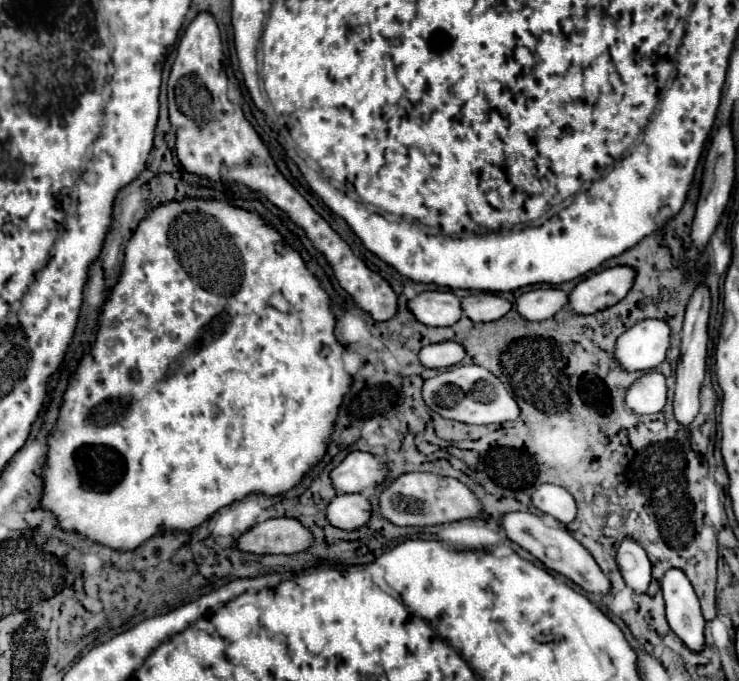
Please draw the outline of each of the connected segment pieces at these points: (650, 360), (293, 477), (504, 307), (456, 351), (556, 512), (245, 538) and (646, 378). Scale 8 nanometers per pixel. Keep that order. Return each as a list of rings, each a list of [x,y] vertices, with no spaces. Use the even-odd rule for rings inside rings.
[[[645,319],[627,329],[615,347],[615,355],[623,369],[649,371],[665,361],[671,345],[671,327],[667,321]]]
[[[183,197],[181,201],[173,199],[173,201],[167,201],[167,203],[157,203],[147,215],[145,219],[137,225],[133,237],[129,239],[127,247],[125,247],[125,257],[123,257],[123,269],[121,269],[121,275],[119,279],[115,281],[115,285],[111,287],[109,291],[109,297],[105,301],[105,305],[101,307],[101,313],[97,317],[97,329],[93,333],[93,341],[87,345],[87,349],[83,351],[81,359],[77,361],[75,369],[71,371],[69,379],[67,379],[67,389],[61,397],[61,405],[59,405],[59,413],[57,413],[57,423],[53,427],[53,431],[47,435],[47,461],[43,465],[43,493],[41,493],[41,499],[39,499],[39,507],[53,513],[55,519],[57,519],[57,527],[61,531],[67,531],[67,533],[79,533],[83,535],[85,539],[93,541],[93,543],[99,543],[99,545],[105,545],[109,549],[115,549],[115,551],[135,551],[137,547],[141,547],[147,539],[151,539],[153,535],[161,535],[165,531],[173,531],[173,533],[181,533],[181,531],[191,531],[191,529],[197,529],[193,527],[193,521],[195,521],[195,511],[201,513],[201,523],[209,521],[211,517],[205,519],[205,511],[219,511],[221,505],[231,505],[235,501],[241,501],[245,499],[247,495],[267,495],[267,497],[277,497],[277,495],[285,495],[287,491],[295,489],[297,485],[301,485],[305,473],[309,473],[327,453],[327,445],[331,443],[331,431],[333,431],[333,423],[337,421],[337,415],[339,415],[339,407],[343,403],[343,395],[351,391],[351,385],[353,385],[353,377],[343,369],[343,361],[341,361],[341,353],[345,351],[345,347],[337,341],[335,337],[335,325],[337,325],[337,317],[335,317],[335,311],[333,311],[333,301],[331,297],[327,295],[327,291],[323,289],[321,281],[307,269],[305,261],[301,259],[301,253],[297,249],[293,249],[285,237],[271,225],[263,219],[261,213],[257,211],[249,211],[249,209],[243,209],[243,207],[237,207],[237,205],[231,205],[231,203],[223,203],[223,201],[217,201],[217,199],[209,199],[209,201],[203,201],[203,199],[191,199],[191,197]],[[273,293],[281,293],[291,305],[293,305],[293,311],[291,313],[279,313],[275,309],[267,309],[263,311],[263,315],[249,315],[251,313],[251,303],[263,303],[269,295]]]
[[[473,293],[465,299],[461,299],[461,305],[463,305],[465,315],[479,323],[497,321],[503,315],[507,315],[509,309],[513,307],[513,303],[509,299],[495,295],[495,293]]]
[[[443,341],[443,343],[435,343],[435,345],[427,345],[419,351],[419,361],[425,367],[431,369],[439,369],[439,367],[453,367],[459,365],[465,359],[467,351],[463,345],[455,343],[455,341]]]
[[[545,483],[533,493],[533,505],[547,515],[553,515],[561,523],[571,523],[577,517],[577,505],[571,493],[559,485]]]
[[[267,519],[241,535],[239,549],[257,555],[293,555],[313,545],[313,533],[297,519]]]
[[[651,371],[635,381],[627,391],[627,405],[639,413],[659,413],[667,403],[667,379],[659,371]]]

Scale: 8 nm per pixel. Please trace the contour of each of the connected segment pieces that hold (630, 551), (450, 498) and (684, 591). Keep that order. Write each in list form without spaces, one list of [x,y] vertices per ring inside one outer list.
[[[627,537],[619,551],[617,551],[617,565],[625,579],[625,583],[637,591],[643,593],[649,587],[651,581],[651,563],[645,553],[645,549],[631,537]]]
[[[405,473],[381,493],[381,513],[399,527],[425,527],[475,519],[483,513],[483,505],[477,495],[457,479],[441,477],[435,473]]]
[[[669,569],[661,581],[665,605],[667,605],[667,621],[673,633],[695,653],[705,649],[705,619],[699,607],[699,599],[679,569]]]

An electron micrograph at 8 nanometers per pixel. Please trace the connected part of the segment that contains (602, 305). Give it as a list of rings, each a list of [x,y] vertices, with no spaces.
[[[617,265],[593,273],[569,293],[571,309],[579,315],[591,315],[619,303],[633,287],[635,273],[637,271],[629,265]]]

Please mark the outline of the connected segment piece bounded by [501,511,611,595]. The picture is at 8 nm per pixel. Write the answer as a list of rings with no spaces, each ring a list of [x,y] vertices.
[[[521,511],[505,515],[501,519],[501,525],[503,525],[507,537],[513,543],[517,543],[523,549],[527,549],[547,569],[553,569],[553,571],[565,575],[575,585],[579,585],[583,591],[603,593],[603,595],[611,593],[611,581],[605,577],[605,573],[601,571],[601,567],[597,565],[597,561],[593,559],[593,555],[581,543],[577,543],[565,529],[561,529],[561,527],[549,527],[541,517],[537,517],[533,513],[521,513]]]

